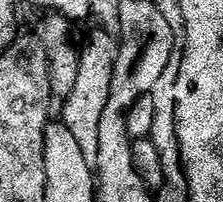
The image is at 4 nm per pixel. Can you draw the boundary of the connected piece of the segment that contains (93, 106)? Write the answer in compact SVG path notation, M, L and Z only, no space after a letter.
M93 36L85 53L79 56L75 90L64 97L65 116L63 122L71 134L75 134L75 142L79 142L79 150L83 150L83 158L96 165L99 162L99 118L103 118L103 106L107 106L107 98L111 94L111 78L113 63L117 61L118 41L109 36Z

